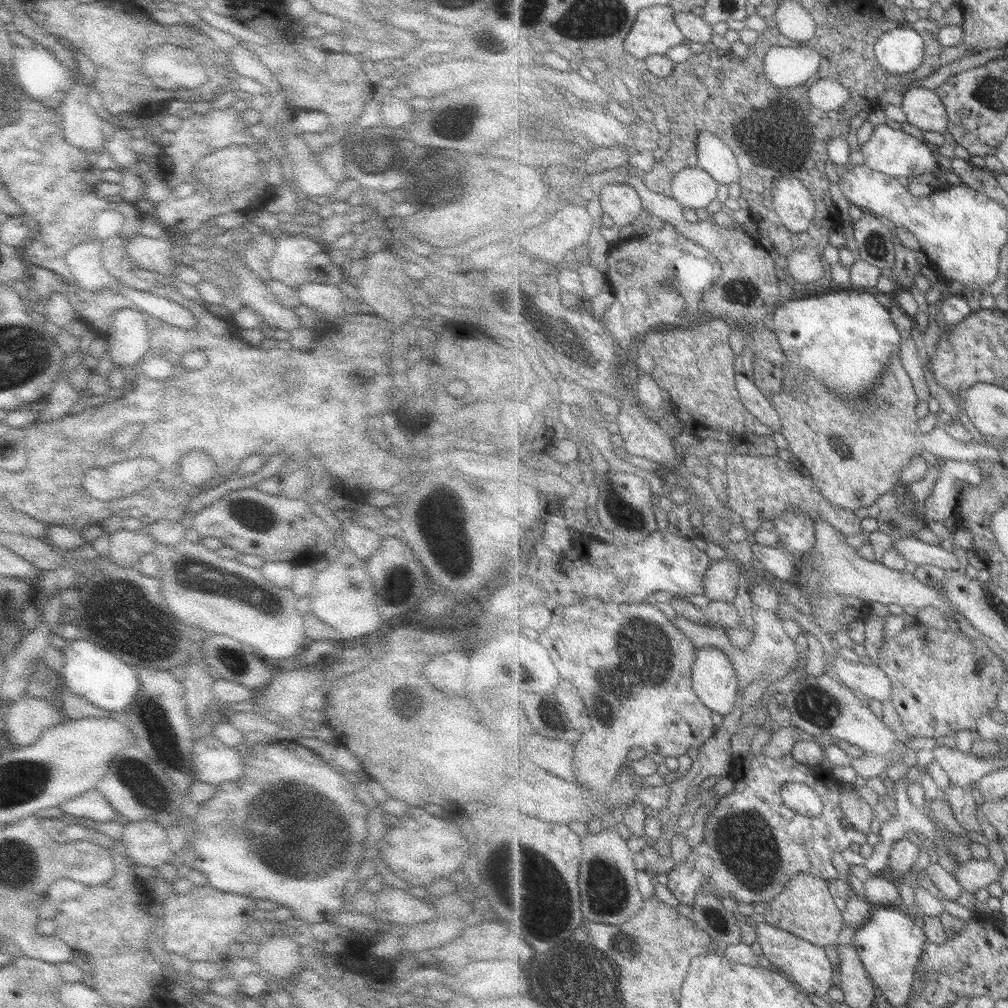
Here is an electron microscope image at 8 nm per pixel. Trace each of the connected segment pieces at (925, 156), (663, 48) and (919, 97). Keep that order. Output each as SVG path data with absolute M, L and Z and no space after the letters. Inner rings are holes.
M888 122L875 127L869 142L861 146L861 152L865 156L865 165L895 178L921 176L933 172L938 165L938 157L925 142L921 142L919 138L907 134L902 129L895 130L895 125Z
M659 4L645 8L625 38L625 48L637 59L658 54L666 55L670 48L683 44L686 36L677 26L671 6Z
M911 87L900 106L909 124L929 132L947 132L950 120L948 110L935 89Z

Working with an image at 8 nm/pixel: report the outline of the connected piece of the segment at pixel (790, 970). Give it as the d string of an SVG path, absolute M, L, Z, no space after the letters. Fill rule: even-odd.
M759 923L754 926L754 929L756 942L760 944L765 958L771 962L774 969L780 970L793 979L793 982L801 988L801 992L805 992L811 997L819 998L829 994L829 990L833 988L833 964L831 964L825 948L768 923Z

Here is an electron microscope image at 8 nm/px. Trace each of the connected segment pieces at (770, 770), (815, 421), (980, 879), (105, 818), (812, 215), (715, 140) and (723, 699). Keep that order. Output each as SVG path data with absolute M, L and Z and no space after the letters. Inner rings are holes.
M763 753L749 754L745 759L736 758L733 765L732 774L730 779L734 782L734 789L729 795L725 795L720 798L711 809L709 813L709 818L705 819L705 827L703 828L704 839L702 843L698 844L695 849L692 850L691 855L688 857L687 862L685 864L680 864L679 866L675 866L671 872L668 874L669 882L667 887L670 892L679 900L679 902L683 904L691 905L694 903L696 893L699 892L701 885L704 882L708 882L711 887L712 894L716 897L725 897L733 899L734 901L741 901L745 903L755 903L755 902L763 902L768 903L776 898L777 895L781 894L784 886L791 880L795 875L803 874L811 874L816 876L817 878L821 878L823 880L831 880L838 878L838 870L836 866L833 864L833 855L837 855L837 853L843 853L846 849L849 849L851 844L865 845L867 844L867 836L863 834L863 832L859 830L855 830L853 826L851 826L851 822L847 822L847 818L845 818L845 812L841 810L841 786L840 783L831 773L825 773L820 771L816 767L810 767L806 764L801 764L798 760L795 760L795 757L792 753L784 754L780 757L772 757ZM788 783L800 783L811 786L817 793L820 794L820 798L824 803L824 812L821 817L811 818L800 813L796 813L793 809L789 809L787 805L784 805L784 800L781 796L781 788L783 788Z
M895 352L891 356L891 360L883 372L883 378L863 400L855 400L855 402L843 400L822 382L815 380L813 376L805 376L805 382L802 382L794 391L783 390L770 398L770 401L780 414L782 420L780 434L787 440L789 450L807 468L810 477L825 498L834 505L847 510L871 506L878 501L880 496L894 492L902 484L899 476L904 467L909 465L913 456L917 456L925 450L944 460L1000 462L1000 448L997 446L1006 447L1003 439L983 438L984 440L979 442L971 441L969 443L957 441L946 432L942 425L937 425L931 432L923 434L919 430L919 416L915 414L919 396L912 383L912 378L901 364L899 352Z
M969 860L963 862L954 872L957 880L965 892L977 892L980 888L987 888L993 882L999 882L1002 875L997 864L990 860Z
M96 788L89 790L87 794L81 794L77 798L65 804L59 809L69 817L91 819L91 821L109 822L117 818L117 811L109 805L109 802Z
M783 178L772 190L776 213L791 234L814 232L818 206L812 192L797 178Z
M703 130L697 137L697 156L700 168L720 182L733 184L742 181L742 172L733 149L716 134Z
M713 647L698 649L696 660L697 662L692 668L692 683L697 696L713 712L717 712L722 716L731 714L738 704L737 694L739 694L737 692L736 668L732 660L727 653Z

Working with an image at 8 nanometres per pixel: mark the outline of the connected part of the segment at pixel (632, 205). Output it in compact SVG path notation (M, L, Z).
M605 183L600 194L605 214L621 228L624 235L628 234L631 222L643 217L645 209L637 189L627 183Z

